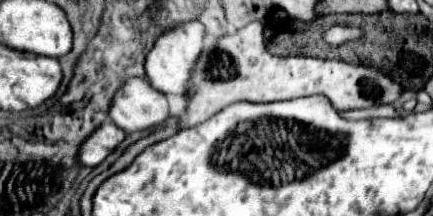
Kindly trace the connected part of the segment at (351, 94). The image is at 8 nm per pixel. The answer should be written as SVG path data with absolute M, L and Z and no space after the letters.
M252 22L234 34L224 34L216 48L202 50L190 76L186 114L178 120L178 126L192 128L234 102L278 102L322 94L336 110L346 112L374 104L392 104L398 100L400 92L400 84L366 66L354 66L342 60L272 56L262 42L262 24Z

